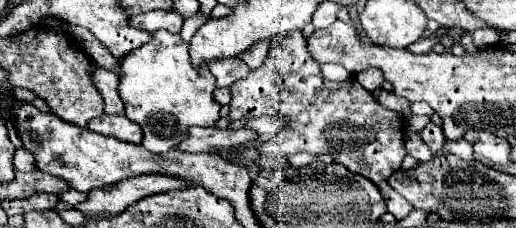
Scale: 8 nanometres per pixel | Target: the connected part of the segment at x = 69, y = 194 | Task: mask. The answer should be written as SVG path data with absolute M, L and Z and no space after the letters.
M69 189L69 191L65 191L63 195L61 195L61 199L65 201L65 203L69 203L69 205L79 205L79 203L83 203L85 199L87 199L87 193L81 193L81 191L77 191L77 189Z

